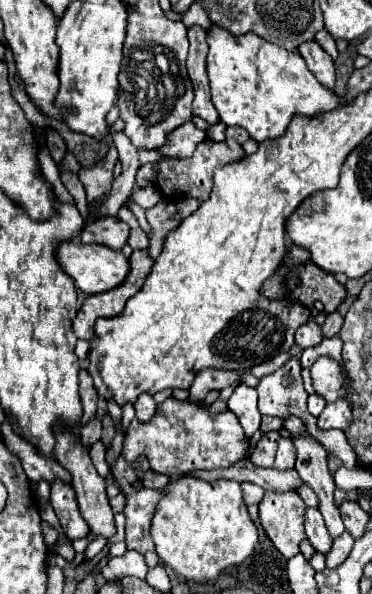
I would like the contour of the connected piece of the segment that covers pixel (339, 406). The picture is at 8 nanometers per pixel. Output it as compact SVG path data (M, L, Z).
M342 397L336 403L326 405L326 409L322 411L322 415L318 417L318 427L322 431L328 429L346 429L352 423L352 411L348 401Z

